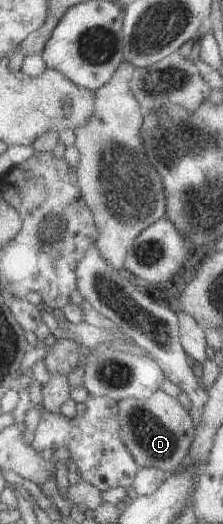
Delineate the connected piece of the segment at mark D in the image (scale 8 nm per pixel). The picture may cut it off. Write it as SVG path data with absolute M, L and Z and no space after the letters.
M157 389L144 399L120 398L116 402L116 417L119 423L119 438L126 446L139 468L155 467L172 473L173 469L189 452L195 425L190 414L180 402L162 390Z

